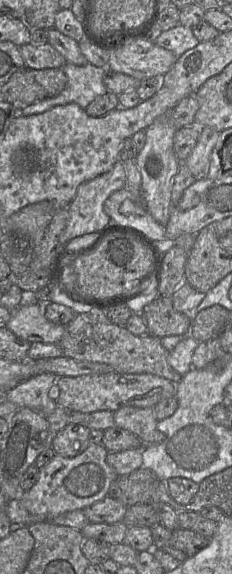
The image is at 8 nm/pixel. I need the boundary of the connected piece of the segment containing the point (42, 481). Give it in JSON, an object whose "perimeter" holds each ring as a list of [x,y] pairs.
{"perimeter":[[[89,444],[81,454],[71,458],[55,454],[39,469],[39,478],[33,487],[20,497],[33,522],[49,522],[63,513],[83,510],[104,499],[111,483],[118,477],[106,461],[107,454],[103,444]]]}

